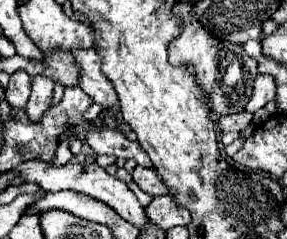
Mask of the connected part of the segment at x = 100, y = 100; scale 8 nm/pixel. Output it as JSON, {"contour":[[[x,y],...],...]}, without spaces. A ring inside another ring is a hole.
{"contour":[[[92,47],[88,51],[72,51],[72,55],[78,61],[78,65],[82,67],[80,89],[86,95],[90,95],[94,99],[94,103],[98,103],[102,109],[106,109],[108,113],[116,115],[118,113],[116,91],[114,91],[110,79],[102,75],[100,57],[96,55],[96,49]]]}

